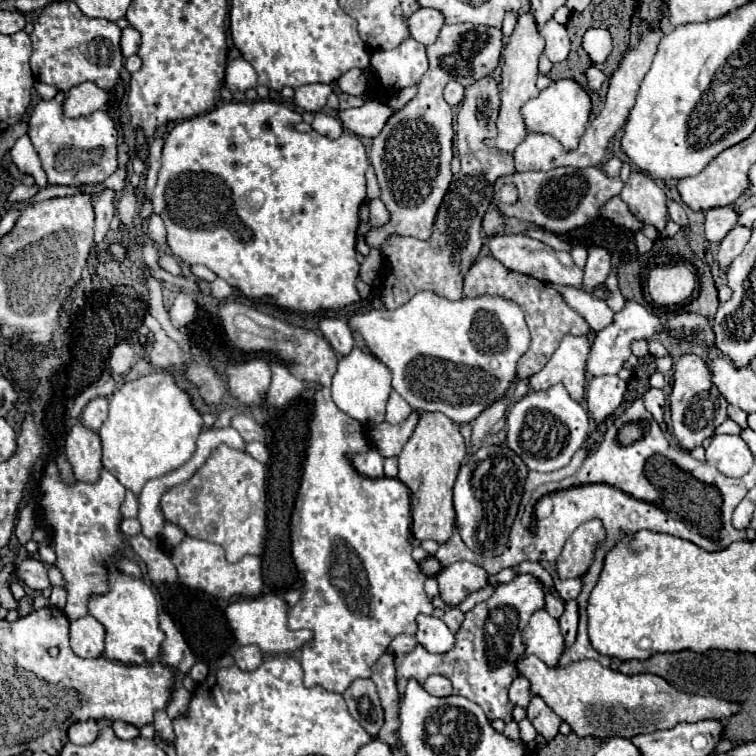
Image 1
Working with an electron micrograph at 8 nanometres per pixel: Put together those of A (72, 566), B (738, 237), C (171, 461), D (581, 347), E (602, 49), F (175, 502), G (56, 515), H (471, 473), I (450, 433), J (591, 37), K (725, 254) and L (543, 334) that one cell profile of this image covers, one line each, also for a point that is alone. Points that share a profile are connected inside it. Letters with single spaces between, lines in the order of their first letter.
A G
B K
C
D
E J
F
H
I
L

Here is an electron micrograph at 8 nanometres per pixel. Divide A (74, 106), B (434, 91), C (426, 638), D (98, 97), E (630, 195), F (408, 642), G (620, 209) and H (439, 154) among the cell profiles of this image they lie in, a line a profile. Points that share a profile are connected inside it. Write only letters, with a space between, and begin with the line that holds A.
A D
B H
C
E
F
G

